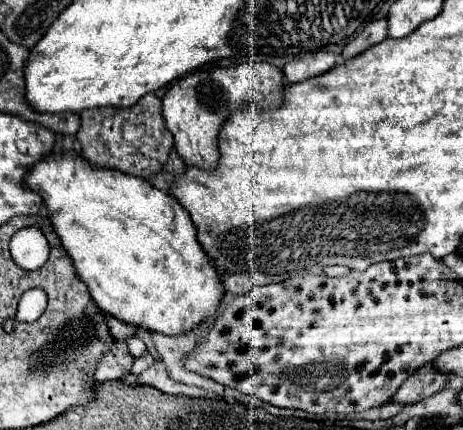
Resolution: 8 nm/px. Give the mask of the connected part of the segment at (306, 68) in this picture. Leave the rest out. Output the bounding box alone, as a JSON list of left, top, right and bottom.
[283,51,337,83]

